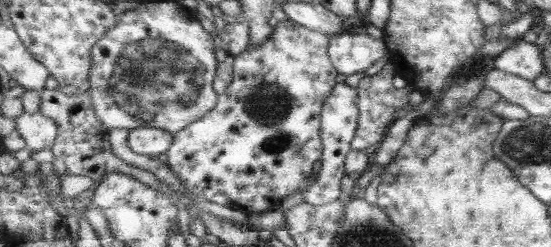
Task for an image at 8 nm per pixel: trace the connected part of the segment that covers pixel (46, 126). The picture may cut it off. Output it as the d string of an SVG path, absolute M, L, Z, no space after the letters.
M24 112L16 118L16 122L18 132L25 138L27 146L33 152L53 149L56 146L56 140L60 138L58 123L42 112L38 114Z

